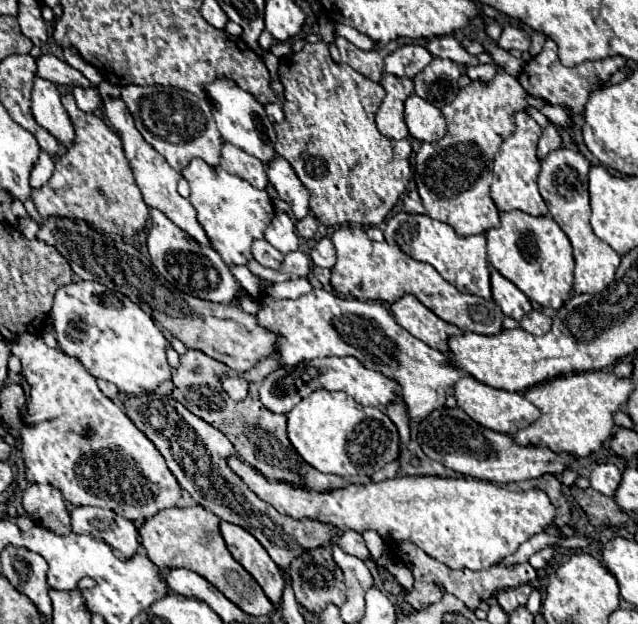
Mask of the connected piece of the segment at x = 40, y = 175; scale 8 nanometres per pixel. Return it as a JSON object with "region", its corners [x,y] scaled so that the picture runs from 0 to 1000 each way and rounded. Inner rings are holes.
{"region":[[[63,240],[63,253],[60,253],[60,260],[56,260],[56,266],[53,266],[50,279],[47,279],[47,298],[50,298],[50,301],[69,298],[69,295],[75,292],[75,285],[82,282],[82,276],[85,276],[82,250],[78,250],[75,244]]]}

